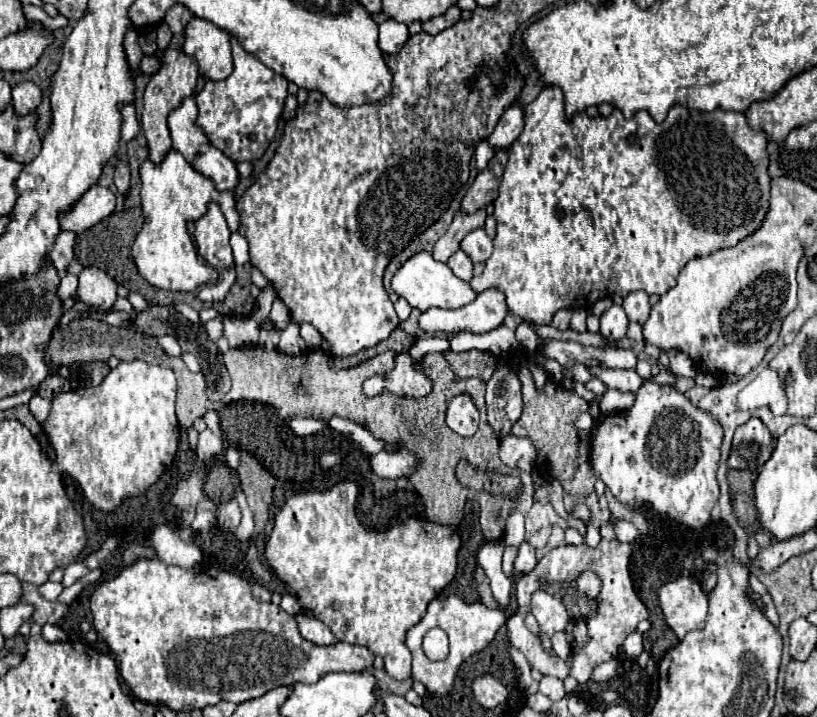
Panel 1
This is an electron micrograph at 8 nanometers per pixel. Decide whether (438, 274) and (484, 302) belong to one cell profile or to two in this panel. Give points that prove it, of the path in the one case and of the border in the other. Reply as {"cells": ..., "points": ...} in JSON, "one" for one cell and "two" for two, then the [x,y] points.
{"cells":"two","points":[[421,312],[433,307],[460,309],[474,301],[477,294]]}

